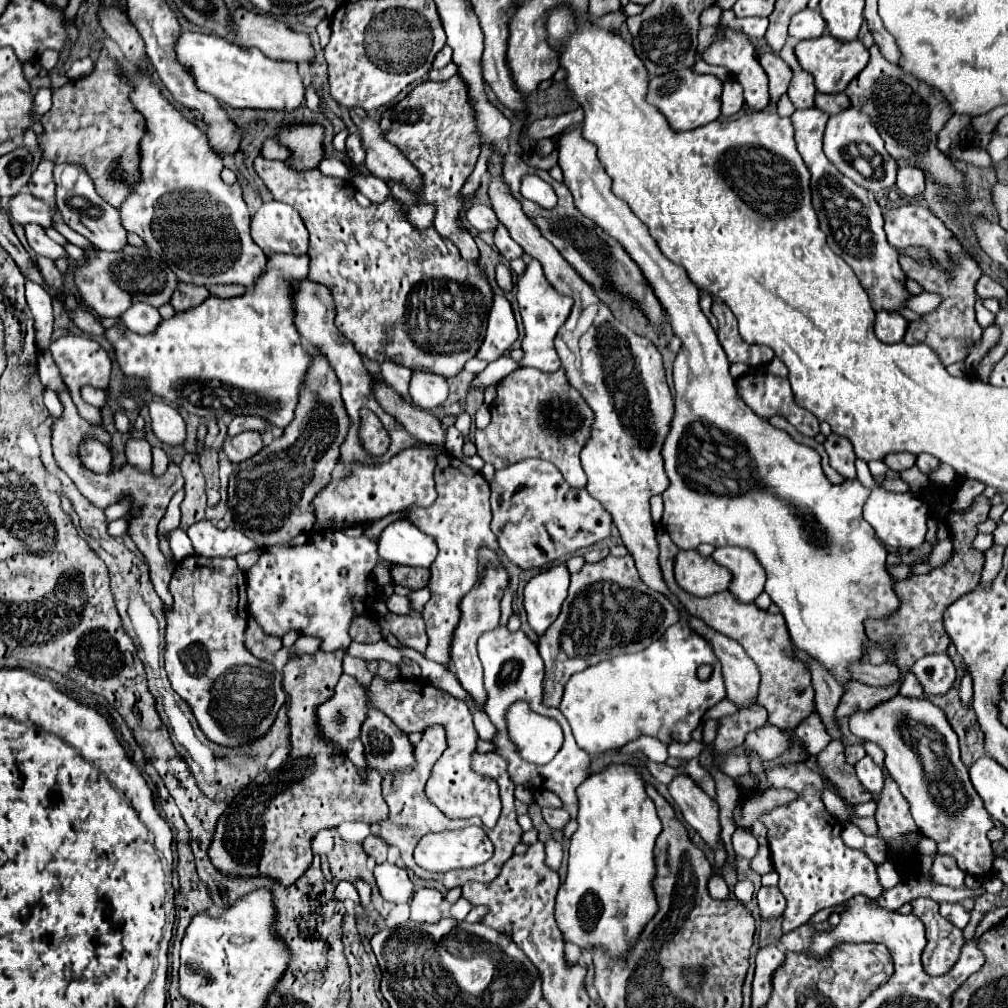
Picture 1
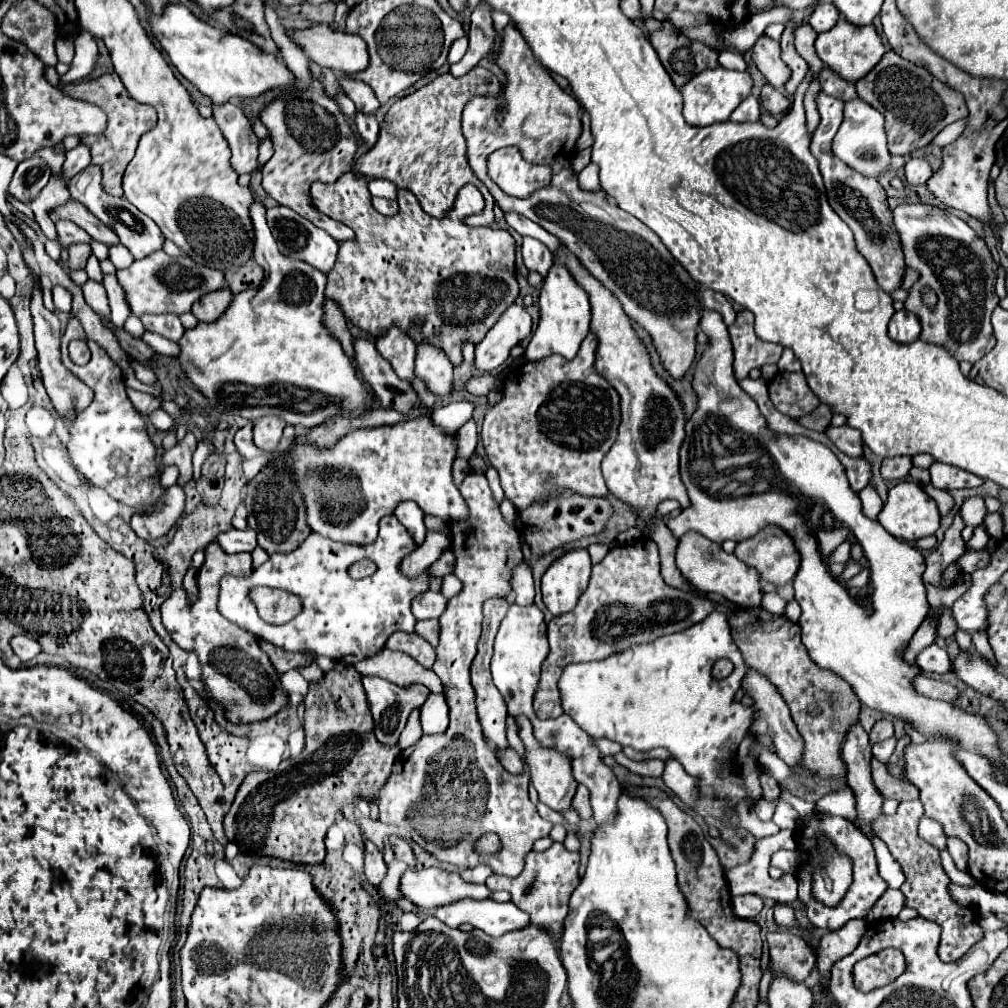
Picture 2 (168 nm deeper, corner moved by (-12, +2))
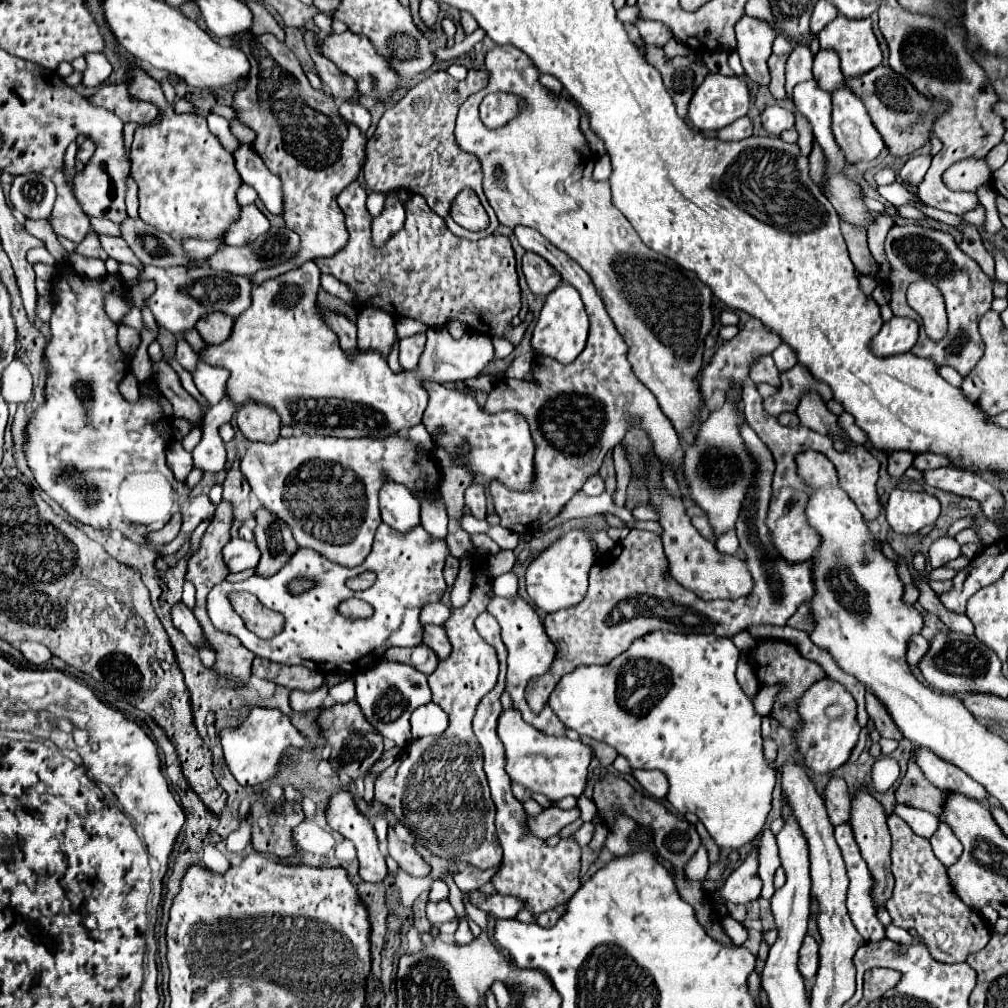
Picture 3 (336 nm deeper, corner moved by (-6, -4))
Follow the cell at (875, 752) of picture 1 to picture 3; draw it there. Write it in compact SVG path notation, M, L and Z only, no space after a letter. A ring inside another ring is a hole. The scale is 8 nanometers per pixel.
M899 817L887 819L891 833L891 871L895 877L893 897L887 901L887 911L893 925L903 929L915 929L929 953L941 963L961 963L967 955L981 951L989 939L991 929L985 919L969 909L953 891L945 865L933 855L933 849L925 837L913 833L913 829Z

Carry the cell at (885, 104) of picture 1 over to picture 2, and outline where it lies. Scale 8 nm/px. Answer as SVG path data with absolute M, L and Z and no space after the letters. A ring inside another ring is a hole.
M887 51L879 61L879 67L875 67L867 79L859 79L855 87L861 99L885 115L891 155L911 155L913 151L927 147L941 129L969 115L959 91L935 79L927 69L899 57L895 51Z

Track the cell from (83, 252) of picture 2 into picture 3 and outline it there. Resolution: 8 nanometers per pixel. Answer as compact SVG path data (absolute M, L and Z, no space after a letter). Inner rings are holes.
M91 231L85 235L85 241L81 241L75 249L77 253L85 255L85 257L101 257L103 261L109 257L103 249L101 249L101 241L99 241L99 233L97 231Z

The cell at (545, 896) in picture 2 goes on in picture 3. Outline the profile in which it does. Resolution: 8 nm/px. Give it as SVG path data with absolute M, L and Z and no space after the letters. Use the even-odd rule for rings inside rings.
M483 611L477 617L475 627L477 627L479 635L497 651L499 665L501 665L501 673L499 673L499 681L497 681L495 689L483 697L483 701L477 707L475 719L473 719L473 731L475 731L475 737L481 743L483 757L485 757L483 769L485 769L485 775L487 775L487 781L489 781L489 787L491 787L491 795L493 795L493 801L495 801L495 807L497 807L497 821L495 823L497 823L497 833L499 833L499 841L501 841L501 847L503 847L503 867L491 879L491 883L495 885L495 891L501 893L501 895L521 897L529 905L529 911L539 915L543 911L549 911L549 909L553 909L557 905L567 903L573 897L573 893L581 887L581 883L579 883L581 847L577 845L573 835L563 837L559 841L559 845L549 847L545 843L545 839L533 837L533 833L529 833L529 827L527 827L529 817L527 817L527 813L523 809L523 803L519 799L515 799L513 793L511 793L511 779L505 773L505 749L503 749L503 745L501 745L501 741L497 737L497 719L499 719L499 715L503 711L499 697L505 691L505 673L507 673L505 657L507 657L507 649L505 649L505 645L501 641L501 627L495 621L493 615Z

